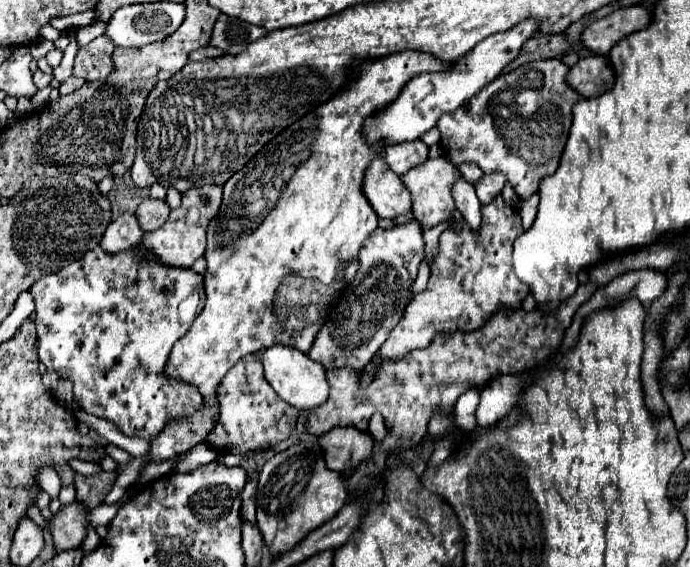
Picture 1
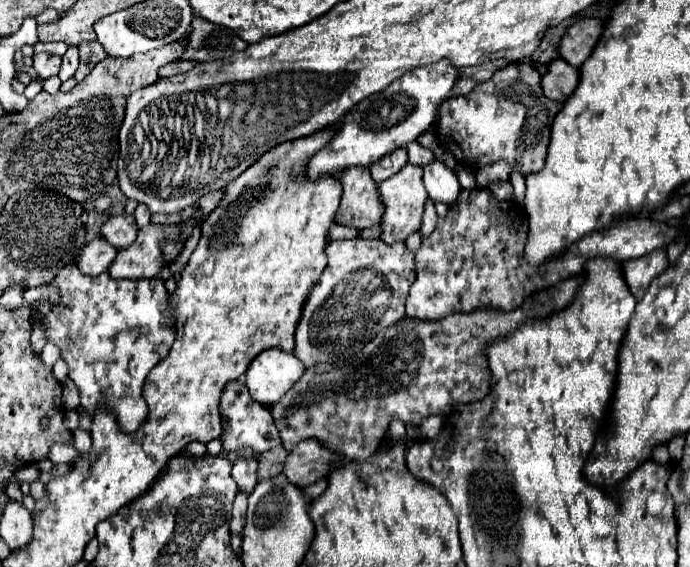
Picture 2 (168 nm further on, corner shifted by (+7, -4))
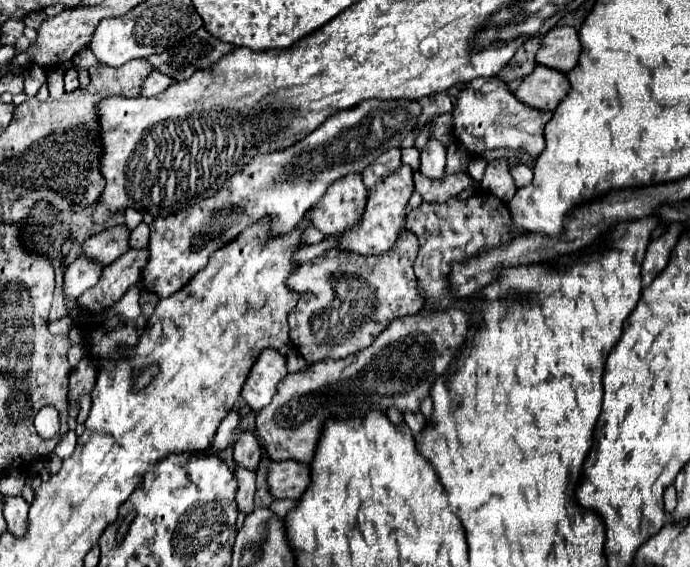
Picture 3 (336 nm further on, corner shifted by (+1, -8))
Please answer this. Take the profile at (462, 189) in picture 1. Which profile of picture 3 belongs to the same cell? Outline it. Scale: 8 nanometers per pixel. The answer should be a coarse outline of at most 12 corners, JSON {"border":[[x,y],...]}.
{"border":[[429,139],[419,171],[429,179],[445,177],[445,147]]}

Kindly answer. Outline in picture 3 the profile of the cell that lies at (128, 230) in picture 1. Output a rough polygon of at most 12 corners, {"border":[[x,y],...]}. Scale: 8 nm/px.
{"border":[[77,257],[65,271],[63,293],[79,297],[99,283],[103,265]]}

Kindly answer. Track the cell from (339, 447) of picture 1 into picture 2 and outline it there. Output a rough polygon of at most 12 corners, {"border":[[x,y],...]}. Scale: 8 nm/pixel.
{"border":[[301,441],[287,455],[283,475],[307,487],[331,471],[335,453]]}

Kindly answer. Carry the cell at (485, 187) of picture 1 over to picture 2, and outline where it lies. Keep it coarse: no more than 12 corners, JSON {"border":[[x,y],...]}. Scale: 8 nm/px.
{"border":[[507,161],[481,167],[477,171],[477,187],[489,181],[509,179],[511,165]]}

